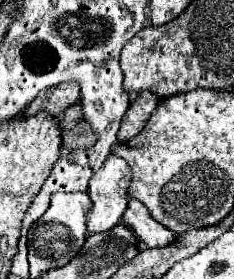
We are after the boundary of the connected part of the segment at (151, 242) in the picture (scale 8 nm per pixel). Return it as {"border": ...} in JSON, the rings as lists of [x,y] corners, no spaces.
{"border":[[[128,198],[128,208],[122,214],[122,222],[134,232],[138,242],[148,248],[156,248],[158,244],[170,244],[170,240],[174,240],[174,232],[156,222],[144,208],[144,204],[136,198]]]}

